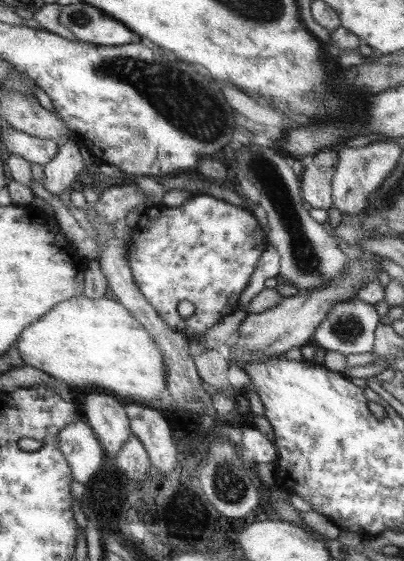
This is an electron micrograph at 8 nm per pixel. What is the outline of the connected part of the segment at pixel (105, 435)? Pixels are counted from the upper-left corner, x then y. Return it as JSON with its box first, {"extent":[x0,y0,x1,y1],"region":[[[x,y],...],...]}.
{"extent":[82,388,132,458],"region":[[[96,388],[86,391],[82,414],[99,439],[105,456],[114,458],[132,435],[124,403]]]}

